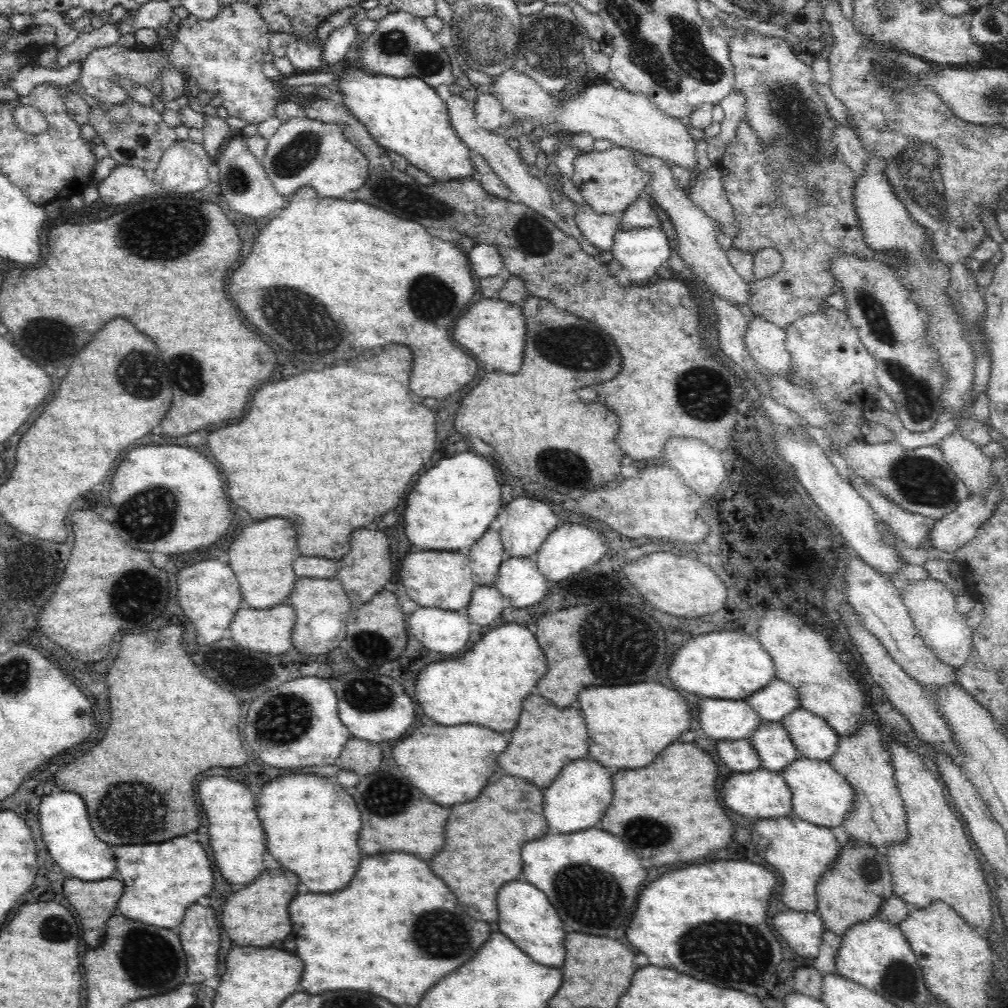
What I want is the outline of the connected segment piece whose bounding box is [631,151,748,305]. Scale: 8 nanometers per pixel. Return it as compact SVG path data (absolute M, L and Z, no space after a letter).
M631 151L640 170L650 175L650 182L646 184L644 196L651 198L668 215L675 230L674 239L678 244L679 255L686 262L686 266L693 274L698 274L711 289L722 298L735 304L748 302L748 287L742 277L730 265L726 253L720 249L719 237L714 233L712 219L688 198L687 191L677 186L672 169L656 156L643 156Z

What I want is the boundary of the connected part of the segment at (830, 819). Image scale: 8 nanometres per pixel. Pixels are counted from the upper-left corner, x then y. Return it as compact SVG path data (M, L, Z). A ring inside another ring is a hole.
M799 755L786 766L785 770L781 770L781 775L792 793L791 814L816 826L828 827L835 831L843 828L846 814L849 814L850 808L854 806L854 789L829 762L812 760Z

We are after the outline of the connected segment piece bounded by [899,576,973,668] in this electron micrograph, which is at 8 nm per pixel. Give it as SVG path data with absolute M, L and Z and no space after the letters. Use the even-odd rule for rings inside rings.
M930 576L918 580L905 580L905 585L899 589L918 636L934 656L953 668L964 666L972 646L973 629L966 623L966 615L956 611L952 591Z

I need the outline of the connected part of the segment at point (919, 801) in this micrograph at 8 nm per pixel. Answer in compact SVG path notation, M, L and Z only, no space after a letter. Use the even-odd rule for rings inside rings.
M894 739L884 741L909 828L908 839L893 842L882 851L888 863L893 892L916 909L926 909L933 901L942 900L973 928L992 928L992 902L984 872L978 864L981 858L976 858L970 850L968 832L964 832L962 822L956 822L952 808L946 804L942 786L923 760L905 744Z

